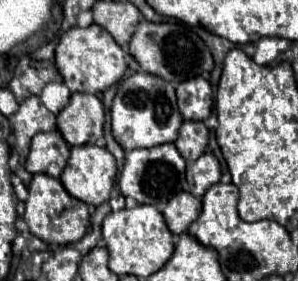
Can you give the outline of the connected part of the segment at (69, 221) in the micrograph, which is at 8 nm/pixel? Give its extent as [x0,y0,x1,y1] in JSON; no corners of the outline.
[24,174,90,244]

